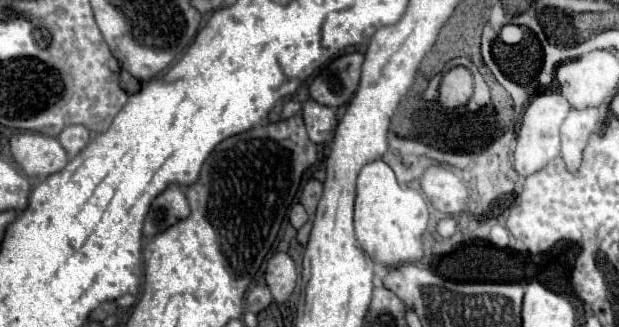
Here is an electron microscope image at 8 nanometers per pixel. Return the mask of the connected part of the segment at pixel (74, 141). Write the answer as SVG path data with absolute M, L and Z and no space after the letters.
M67 126L59 134L59 142L61 142L61 146L65 148L65 152L69 156L79 154L85 148L85 144L89 142L89 138L91 138L91 134L89 134L89 130L85 126Z

